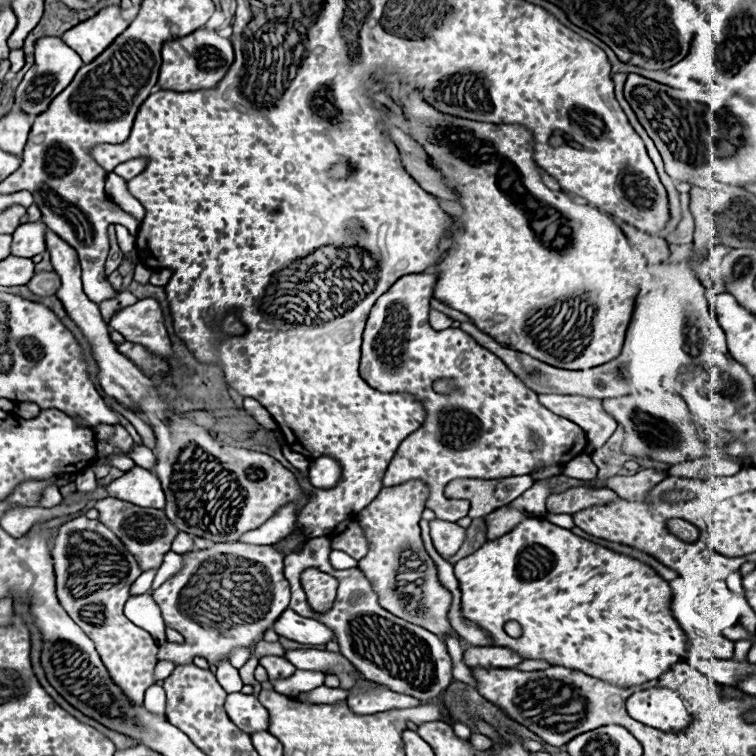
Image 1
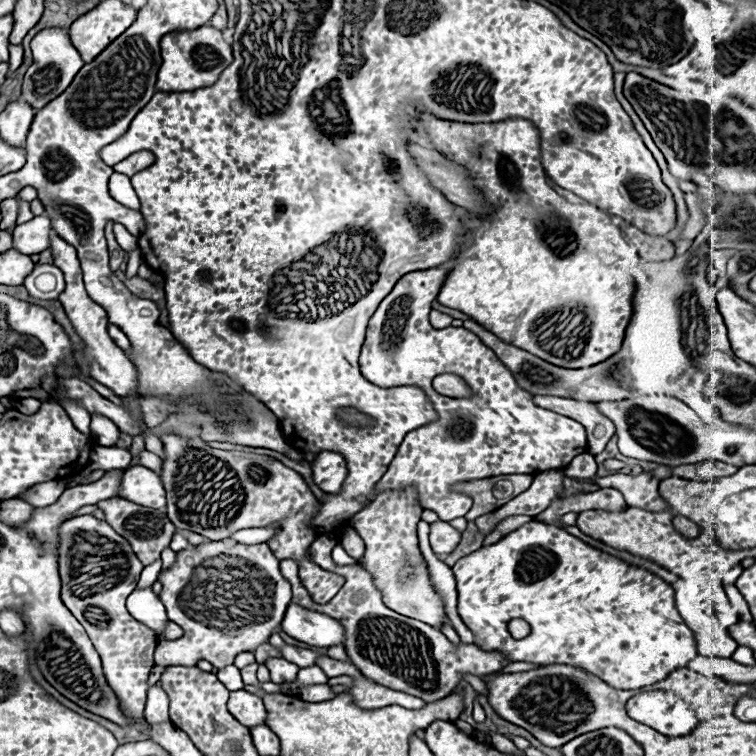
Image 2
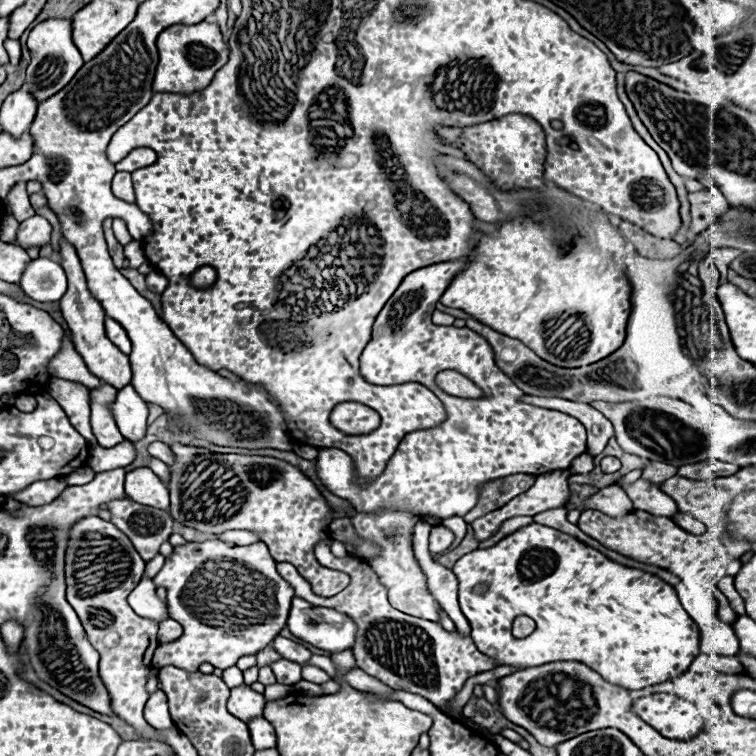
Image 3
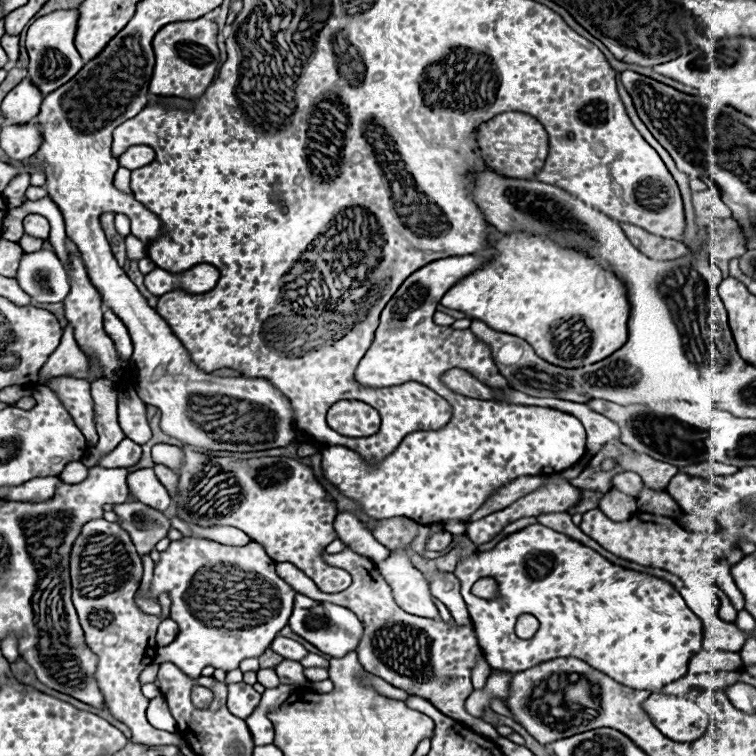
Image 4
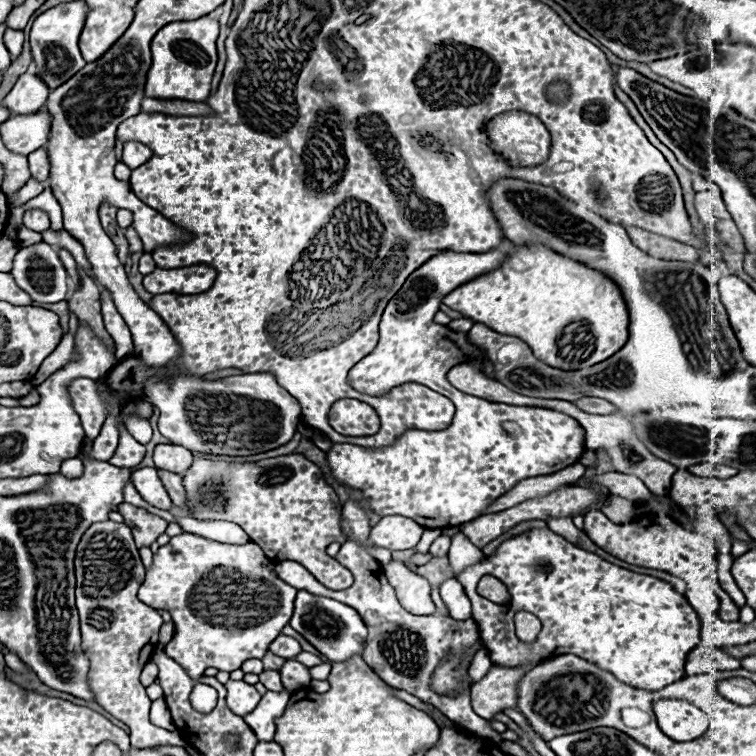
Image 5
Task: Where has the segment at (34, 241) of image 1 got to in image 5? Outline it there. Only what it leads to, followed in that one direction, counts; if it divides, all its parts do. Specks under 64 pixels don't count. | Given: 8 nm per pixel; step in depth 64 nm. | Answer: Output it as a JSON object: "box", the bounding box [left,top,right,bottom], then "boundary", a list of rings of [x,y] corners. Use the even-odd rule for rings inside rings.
{"box":[24,210,50,232],"boundary":[[[28,210],[24,214],[24,226],[34,230],[34,232],[46,232],[50,228],[48,214],[42,212],[42,210]]]}

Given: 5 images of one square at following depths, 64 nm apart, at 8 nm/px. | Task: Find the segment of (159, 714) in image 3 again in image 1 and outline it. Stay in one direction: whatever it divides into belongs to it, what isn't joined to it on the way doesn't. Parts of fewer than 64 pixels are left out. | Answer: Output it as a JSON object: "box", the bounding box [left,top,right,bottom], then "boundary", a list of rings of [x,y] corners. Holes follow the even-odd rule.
{"box":[144,684,166,714],"boundary":[[[154,684],[146,690],[146,696],[144,696],[144,706],[154,712],[154,714],[164,714],[166,710],[166,696],[164,696],[164,688]]]}

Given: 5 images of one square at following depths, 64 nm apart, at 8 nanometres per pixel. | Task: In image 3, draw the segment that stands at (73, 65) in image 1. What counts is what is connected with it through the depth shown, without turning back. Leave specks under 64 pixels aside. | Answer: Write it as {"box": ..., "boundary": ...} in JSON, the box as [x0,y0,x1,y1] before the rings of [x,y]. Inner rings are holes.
{"box":[26,20,84,104],"boundary":[[[70,20],[40,22],[28,36],[28,50],[32,54],[32,60],[26,68],[26,84],[28,84],[28,92],[38,104],[48,100],[56,92],[60,92],[84,64],[80,52],[72,44],[72,22]]]}

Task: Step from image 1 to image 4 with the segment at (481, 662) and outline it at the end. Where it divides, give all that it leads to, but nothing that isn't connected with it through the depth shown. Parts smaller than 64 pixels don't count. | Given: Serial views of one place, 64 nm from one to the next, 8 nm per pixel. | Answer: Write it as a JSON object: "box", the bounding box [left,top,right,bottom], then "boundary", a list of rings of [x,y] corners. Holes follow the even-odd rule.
{"box":[276,548,498,740],"boundary":[[[346,548],[340,554],[326,552],[326,562],[330,566],[350,572],[352,584],[344,592],[338,592],[338,594],[320,592],[314,586],[314,582],[310,578],[306,578],[306,574],[302,574],[302,570],[298,570],[290,562],[278,562],[276,572],[282,580],[286,580],[290,586],[294,586],[294,590],[298,594],[304,594],[316,602],[330,602],[330,604],[344,606],[358,616],[358,620],[364,626],[364,634],[360,638],[356,652],[358,652],[358,660],[366,672],[380,676],[388,684],[402,688],[408,694],[422,696],[422,698],[430,700],[442,714],[472,728],[480,736],[496,740],[498,732],[484,720],[466,714],[466,708],[464,708],[464,700],[472,692],[472,684],[470,684],[472,668],[476,666],[478,656],[480,656],[480,648],[478,648],[472,626],[456,626],[456,624],[450,626],[442,620],[406,614],[402,608],[396,606],[390,586],[380,576],[376,564],[372,560],[352,552],[350,548]]]}

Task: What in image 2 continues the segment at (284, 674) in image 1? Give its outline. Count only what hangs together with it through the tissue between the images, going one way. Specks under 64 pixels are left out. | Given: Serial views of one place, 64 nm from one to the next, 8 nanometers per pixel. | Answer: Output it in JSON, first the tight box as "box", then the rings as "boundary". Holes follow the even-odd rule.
{"box":[264,658,300,684],"boundary":[[[268,658],[264,664],[268,666],[270,678],[272,678],[272,682],[276,682],[276,684],[292,682],[292,680],[296,678],[298,670],[300,670],[298,666],[294,666],[292,662],[288,662],[288,660],[284,660],[284,658]]]}

